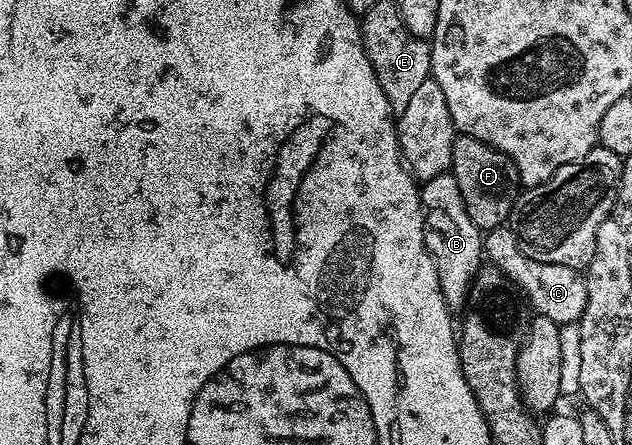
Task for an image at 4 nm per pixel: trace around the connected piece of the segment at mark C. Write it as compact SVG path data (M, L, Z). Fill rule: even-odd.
M508 225L484 232L483 255L492 266L498 267L527 300L528 306L543 317L551 317L558 325L577 323L585 311L585 276L578 268L567 265L551 265L547 261L535 261L523 253L517 234Z

